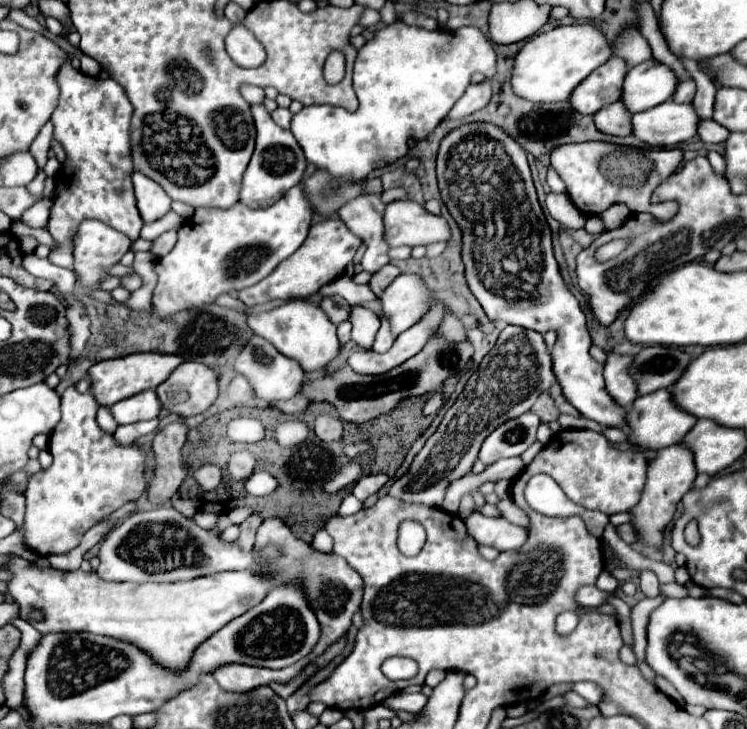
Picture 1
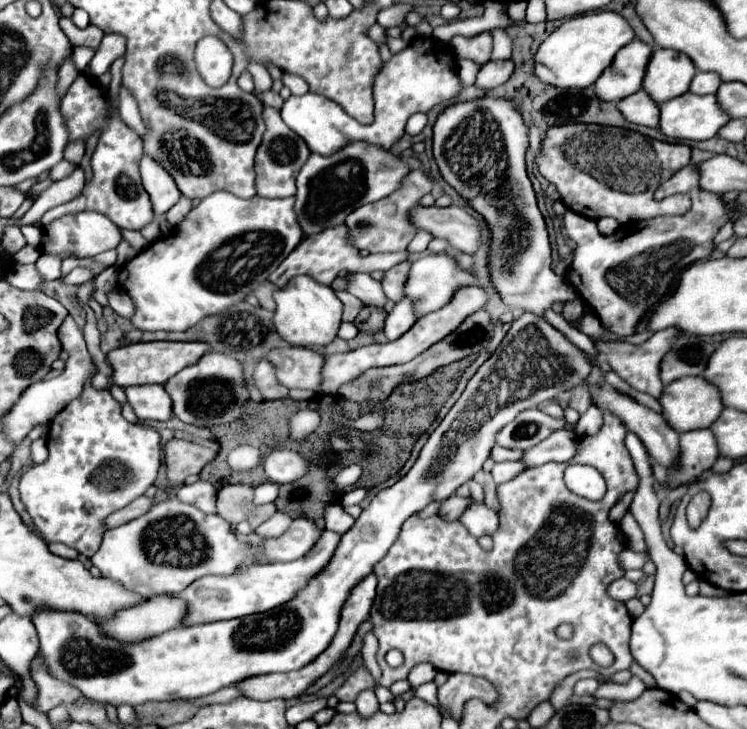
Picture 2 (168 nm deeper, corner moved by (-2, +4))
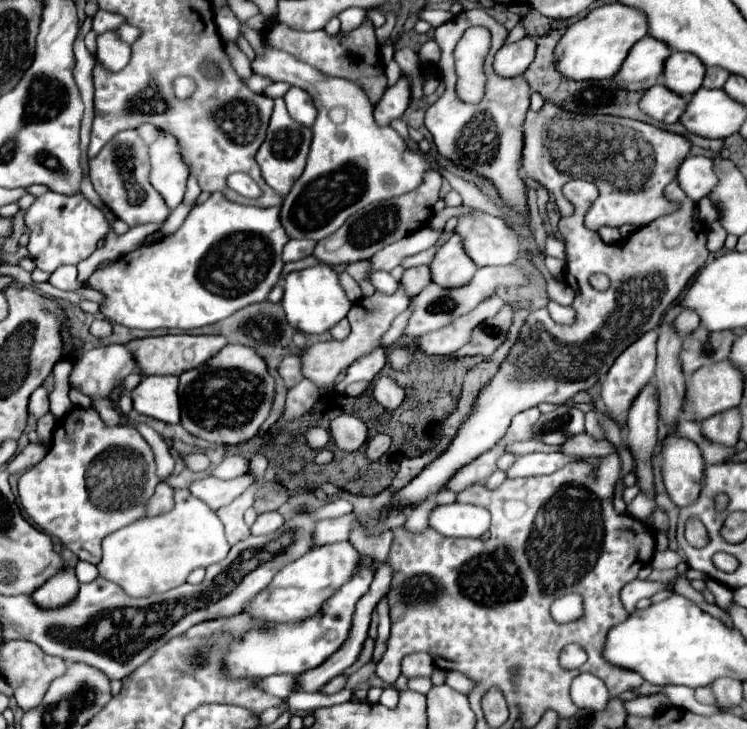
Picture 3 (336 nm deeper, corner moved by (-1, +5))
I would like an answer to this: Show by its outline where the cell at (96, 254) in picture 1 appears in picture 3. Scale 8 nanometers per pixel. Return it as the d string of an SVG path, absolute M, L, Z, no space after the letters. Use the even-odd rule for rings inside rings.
M46 192L26 210L26 226L30 230L28 252L36 266L46 272L54 272L64 264L78 264L86 260L110 232L110 222L100 208L92 206L82 194L62 196L56 192Z

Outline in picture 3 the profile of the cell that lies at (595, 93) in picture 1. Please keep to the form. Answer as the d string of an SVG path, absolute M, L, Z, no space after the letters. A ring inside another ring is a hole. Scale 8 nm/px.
M644 36L634 44L630 56L626 56L618 76L612 78L614 84L626 88L628 92L646 90L654 86L662 74L664 60L670 56L670 48L652 36Z

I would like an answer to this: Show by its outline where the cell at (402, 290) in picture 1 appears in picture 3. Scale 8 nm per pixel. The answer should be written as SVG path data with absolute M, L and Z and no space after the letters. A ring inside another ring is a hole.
M452 234L448 242L438 248L428 268L430 280L442 288L462 288L462 284L468 284L478 270L478 266L474 266L474 262L464 252L458 234Z

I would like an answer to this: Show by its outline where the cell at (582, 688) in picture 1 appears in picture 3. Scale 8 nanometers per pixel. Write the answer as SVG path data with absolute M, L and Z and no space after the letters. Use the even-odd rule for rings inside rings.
M578 674L572 682L570 696L578 708L592 710L602 710L610 700L608 688L602 684L602 680L598 680L592 674Z

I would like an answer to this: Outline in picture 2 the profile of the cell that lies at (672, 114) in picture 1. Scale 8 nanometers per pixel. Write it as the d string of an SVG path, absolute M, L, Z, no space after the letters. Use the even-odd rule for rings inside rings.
M683 93L667 103L661 105L663 113L661 113L661 121L659 121L659 129L667 135L667 137L675 137L675 139L693 139L693 141L705 141L711 139L719 133L719 129L723 125L727 125L727 121L731 119L721 105L717 103L715 95L695 95L695 93Z

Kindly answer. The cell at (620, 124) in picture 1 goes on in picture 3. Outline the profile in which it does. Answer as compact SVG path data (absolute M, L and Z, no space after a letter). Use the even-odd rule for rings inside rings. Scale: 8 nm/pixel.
M656 84L654 88L642 92L642 100L638 102L638 106L642 108L642 112L646 112L646 116L664 124L674 124L686 108L686 98L670 92L662 84Z

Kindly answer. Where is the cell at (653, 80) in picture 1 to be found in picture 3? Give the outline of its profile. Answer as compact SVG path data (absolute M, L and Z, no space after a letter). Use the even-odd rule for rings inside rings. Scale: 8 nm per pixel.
M672 52L664 64L662 84L672 92L678 92L678 96L690 96L702 86L704 72L706 68L698 56L690 52Z

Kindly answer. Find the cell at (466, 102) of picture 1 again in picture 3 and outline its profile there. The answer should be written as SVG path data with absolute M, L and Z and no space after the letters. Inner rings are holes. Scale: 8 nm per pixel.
M522 38L514 44L506 44L496 52L494 72L506 78L520 76L534 60L534 54L536 54L536 44L532 38Z

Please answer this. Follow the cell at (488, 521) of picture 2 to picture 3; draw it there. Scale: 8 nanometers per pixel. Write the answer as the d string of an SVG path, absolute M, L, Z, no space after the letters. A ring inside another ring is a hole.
M446 504L430 514L430 526L444 536L480 538L490 528L490 512L474 504Z

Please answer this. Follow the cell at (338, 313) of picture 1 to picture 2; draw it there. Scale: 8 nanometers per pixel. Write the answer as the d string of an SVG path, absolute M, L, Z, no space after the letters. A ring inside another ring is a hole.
M337 291L337 297L341 299L341 303L343 303L343 319L345 321L353 321L357 315L359 315L359 311L365 307L363 305L363 301L359 301L355 295L351 295L351 293L347 293L347 291Z

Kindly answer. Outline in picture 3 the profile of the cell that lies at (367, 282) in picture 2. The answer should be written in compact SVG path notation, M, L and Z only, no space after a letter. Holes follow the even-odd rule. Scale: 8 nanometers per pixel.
M374 272L374 274L370 276L370 282L372 282L372 286L376 288L376 292L386 292L386 294L390 294L390 292L396 292L396 290L398 290L398 282L396 282L388 272Z

